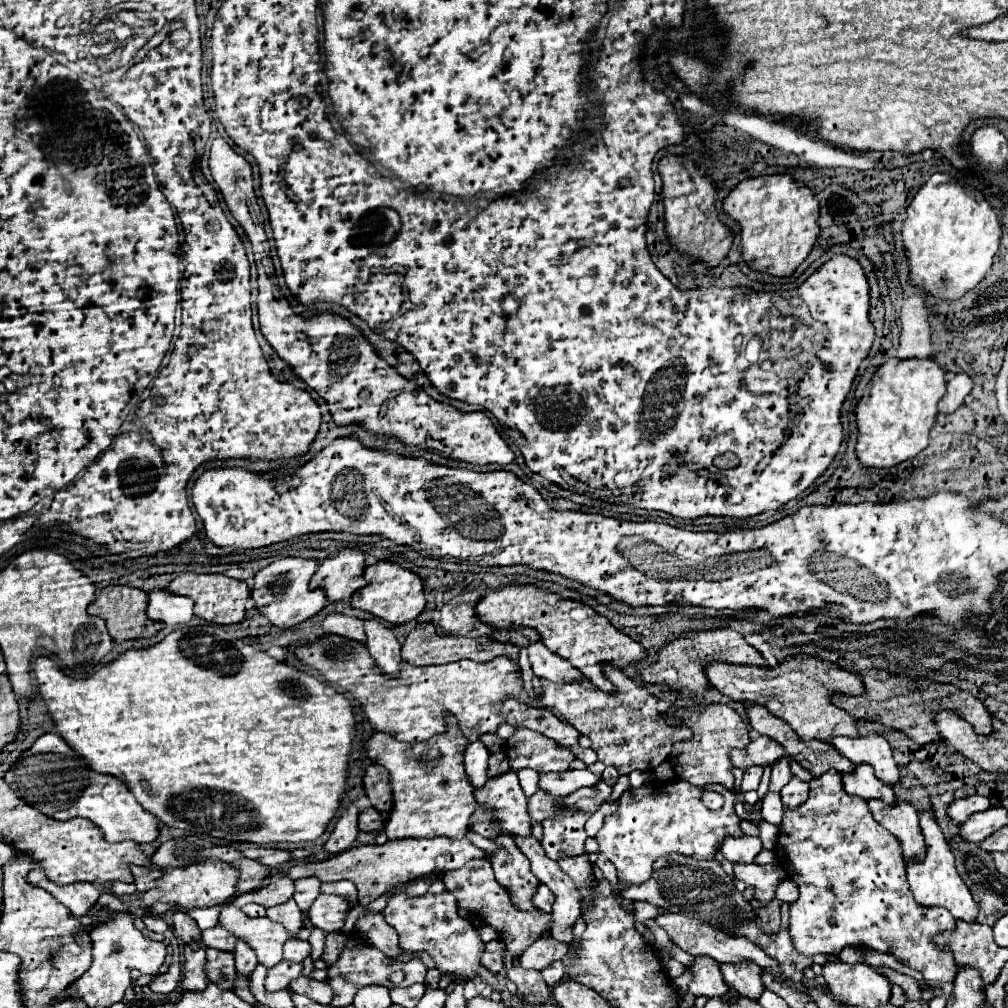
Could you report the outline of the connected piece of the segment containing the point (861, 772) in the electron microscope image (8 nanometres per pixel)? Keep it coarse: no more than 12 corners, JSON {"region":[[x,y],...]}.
{"region":[[858,765],[844,773],[848,795],[864,801],[896,803],[892,787],[872,775],[872,767]]}

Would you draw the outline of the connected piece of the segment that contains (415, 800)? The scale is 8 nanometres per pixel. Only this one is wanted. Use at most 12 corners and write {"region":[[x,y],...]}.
{"region":[[468,739],[366,741],[390,771],[390,841],[466,837],[476,809]]}

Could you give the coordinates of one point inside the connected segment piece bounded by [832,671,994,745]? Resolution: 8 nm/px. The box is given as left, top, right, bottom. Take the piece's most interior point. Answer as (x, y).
(909, 705)

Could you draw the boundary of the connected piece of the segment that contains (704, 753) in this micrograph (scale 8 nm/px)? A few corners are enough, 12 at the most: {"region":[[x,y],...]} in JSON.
{"region":[[728,705],[682,707],[694,737],[670,753],[676,775],[696,787],[734,791],[728,755],[750,743]]}

